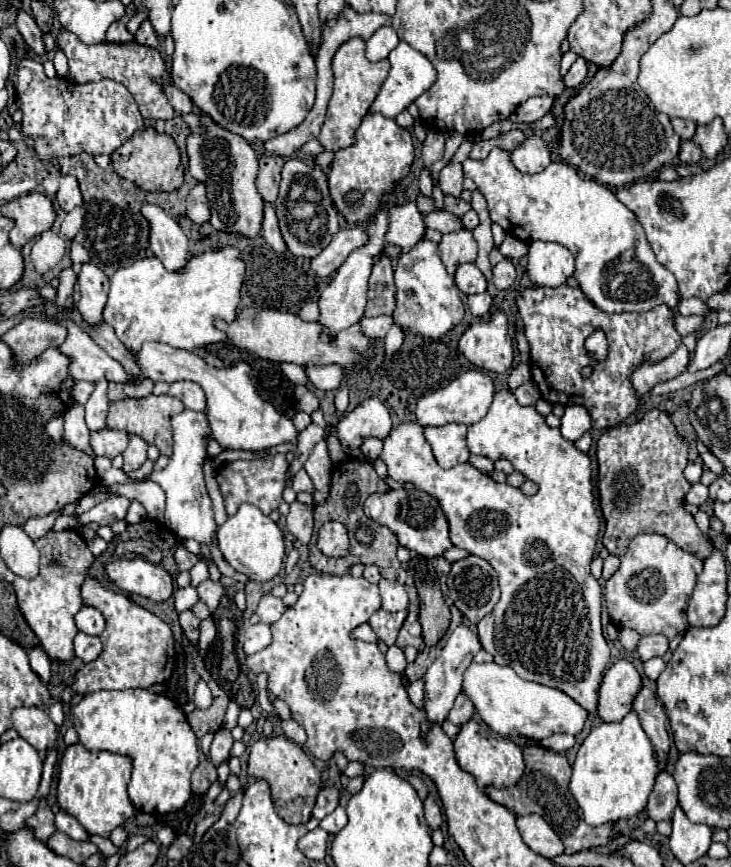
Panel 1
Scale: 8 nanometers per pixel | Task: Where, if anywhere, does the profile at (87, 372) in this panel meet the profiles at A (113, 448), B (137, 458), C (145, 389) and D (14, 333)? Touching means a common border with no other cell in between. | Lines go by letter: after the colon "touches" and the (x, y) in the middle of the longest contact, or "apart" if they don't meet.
A: apart
B: apart
C: touches (130, 383)
D: touches (67, 331)

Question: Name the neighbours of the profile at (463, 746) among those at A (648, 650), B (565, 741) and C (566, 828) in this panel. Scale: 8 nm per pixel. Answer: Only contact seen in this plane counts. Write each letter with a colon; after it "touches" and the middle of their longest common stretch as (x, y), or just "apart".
A: apart
B: apart
C: touches (517, 782)

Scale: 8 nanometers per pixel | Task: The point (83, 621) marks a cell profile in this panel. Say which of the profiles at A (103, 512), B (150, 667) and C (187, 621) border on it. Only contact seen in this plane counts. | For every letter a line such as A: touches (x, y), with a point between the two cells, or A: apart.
A: apart
B: touches (101, 613)
C: apart

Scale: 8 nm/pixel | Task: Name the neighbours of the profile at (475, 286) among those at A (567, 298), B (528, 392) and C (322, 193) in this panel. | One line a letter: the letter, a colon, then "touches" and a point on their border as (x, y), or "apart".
A: apart
B: apart
C: apart

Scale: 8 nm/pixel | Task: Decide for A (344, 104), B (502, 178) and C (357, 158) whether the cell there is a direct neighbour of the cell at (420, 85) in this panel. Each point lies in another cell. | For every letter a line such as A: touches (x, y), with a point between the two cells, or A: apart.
A: touches (381, 84)
B: apart
C: touches (383, 114)

